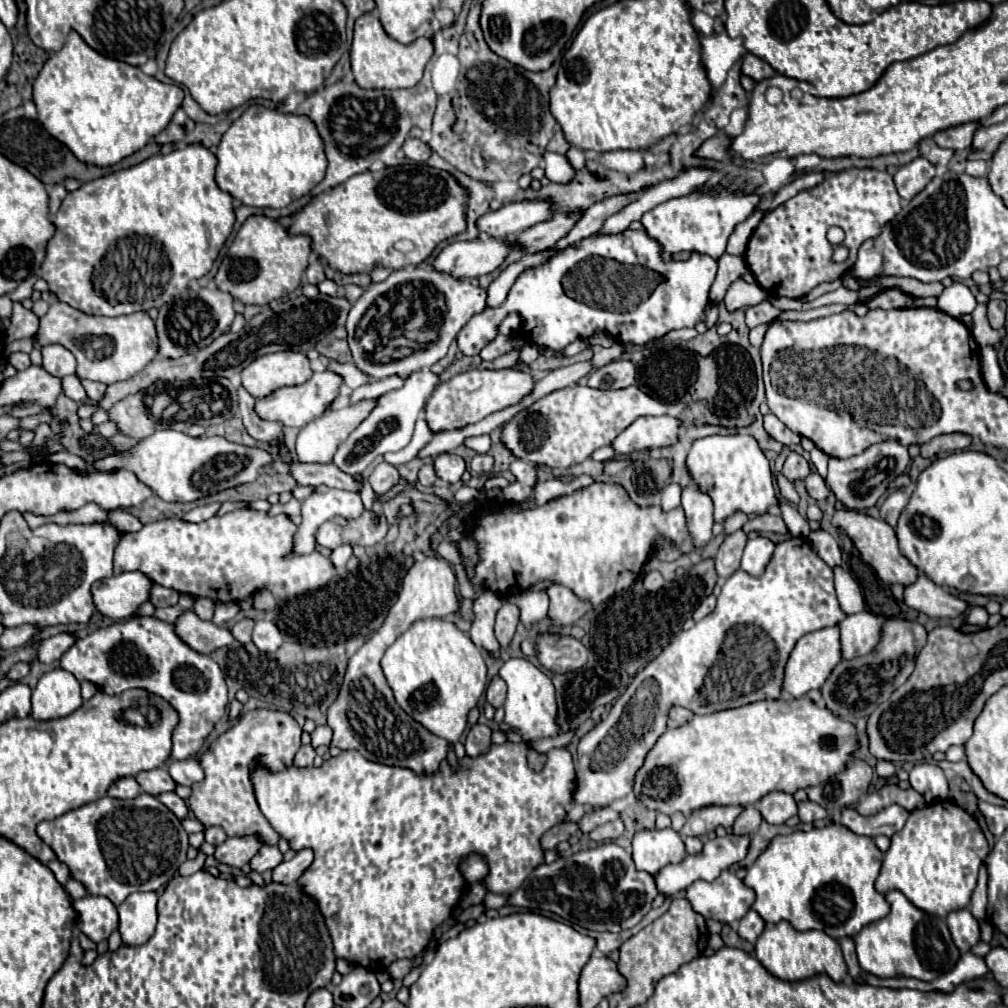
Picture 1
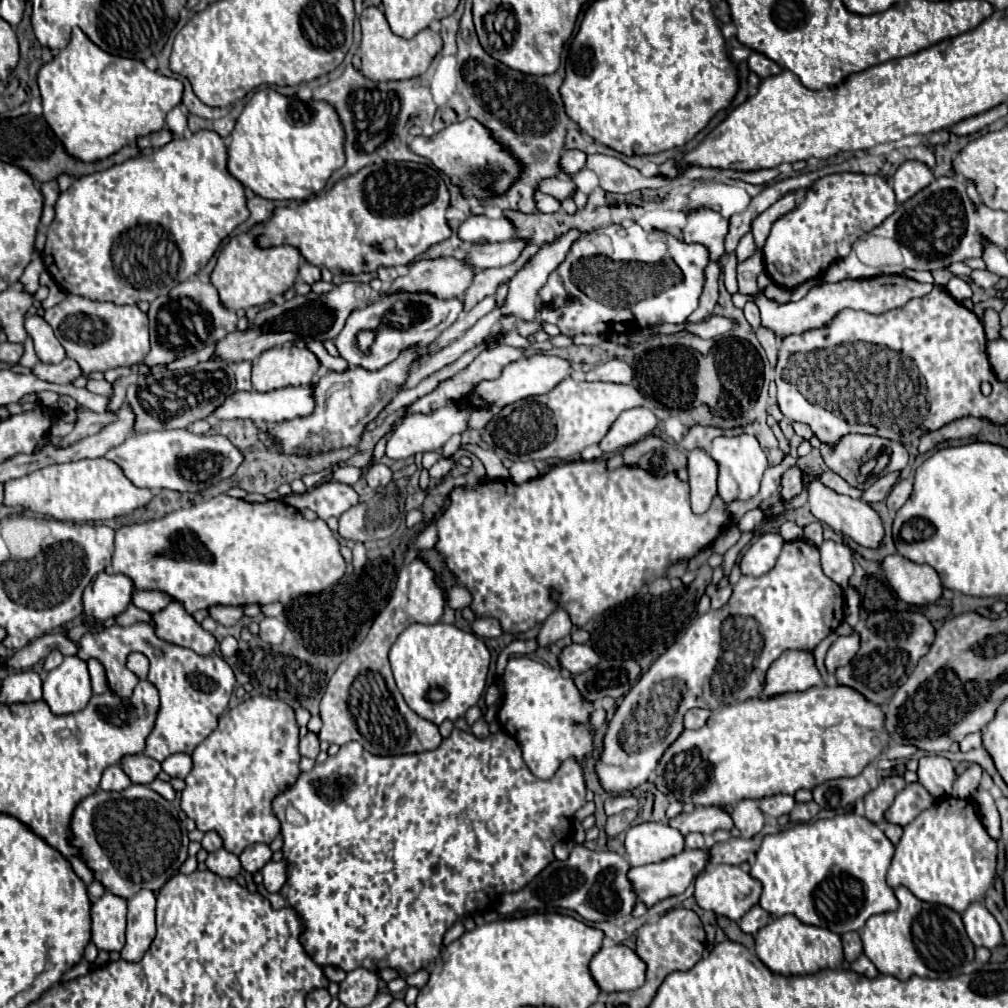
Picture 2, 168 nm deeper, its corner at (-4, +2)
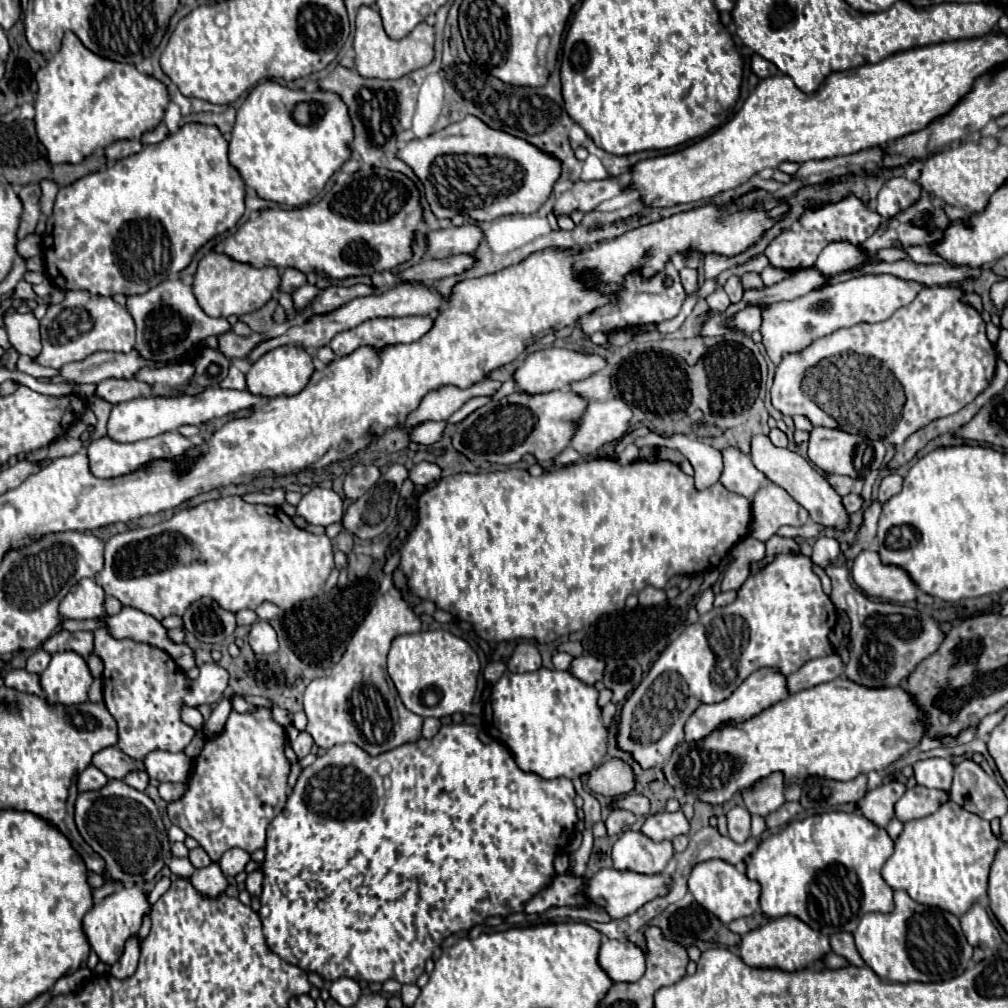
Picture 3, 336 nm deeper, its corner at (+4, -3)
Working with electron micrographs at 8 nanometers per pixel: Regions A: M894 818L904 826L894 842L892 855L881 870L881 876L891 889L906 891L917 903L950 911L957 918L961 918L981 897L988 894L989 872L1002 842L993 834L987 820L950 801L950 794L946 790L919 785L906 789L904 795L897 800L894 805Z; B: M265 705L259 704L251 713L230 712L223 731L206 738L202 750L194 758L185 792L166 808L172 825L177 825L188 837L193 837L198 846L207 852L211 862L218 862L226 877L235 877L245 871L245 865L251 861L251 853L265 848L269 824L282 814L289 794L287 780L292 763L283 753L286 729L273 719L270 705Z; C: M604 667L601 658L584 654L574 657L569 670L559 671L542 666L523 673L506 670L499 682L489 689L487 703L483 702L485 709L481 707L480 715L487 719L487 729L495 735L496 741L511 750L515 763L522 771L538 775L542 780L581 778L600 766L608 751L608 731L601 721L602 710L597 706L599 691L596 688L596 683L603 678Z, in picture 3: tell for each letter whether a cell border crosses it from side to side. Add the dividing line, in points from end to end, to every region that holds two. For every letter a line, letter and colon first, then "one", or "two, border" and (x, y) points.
A: two, border (949, 800), (947, 799), (933, 812), (919, 818), (912, 818), (904, 824)
B: two, border (250, 854), (246, 850), (233, 847), (218, 862)
C: two, border (567, 670), (583, 682), (595, 686)

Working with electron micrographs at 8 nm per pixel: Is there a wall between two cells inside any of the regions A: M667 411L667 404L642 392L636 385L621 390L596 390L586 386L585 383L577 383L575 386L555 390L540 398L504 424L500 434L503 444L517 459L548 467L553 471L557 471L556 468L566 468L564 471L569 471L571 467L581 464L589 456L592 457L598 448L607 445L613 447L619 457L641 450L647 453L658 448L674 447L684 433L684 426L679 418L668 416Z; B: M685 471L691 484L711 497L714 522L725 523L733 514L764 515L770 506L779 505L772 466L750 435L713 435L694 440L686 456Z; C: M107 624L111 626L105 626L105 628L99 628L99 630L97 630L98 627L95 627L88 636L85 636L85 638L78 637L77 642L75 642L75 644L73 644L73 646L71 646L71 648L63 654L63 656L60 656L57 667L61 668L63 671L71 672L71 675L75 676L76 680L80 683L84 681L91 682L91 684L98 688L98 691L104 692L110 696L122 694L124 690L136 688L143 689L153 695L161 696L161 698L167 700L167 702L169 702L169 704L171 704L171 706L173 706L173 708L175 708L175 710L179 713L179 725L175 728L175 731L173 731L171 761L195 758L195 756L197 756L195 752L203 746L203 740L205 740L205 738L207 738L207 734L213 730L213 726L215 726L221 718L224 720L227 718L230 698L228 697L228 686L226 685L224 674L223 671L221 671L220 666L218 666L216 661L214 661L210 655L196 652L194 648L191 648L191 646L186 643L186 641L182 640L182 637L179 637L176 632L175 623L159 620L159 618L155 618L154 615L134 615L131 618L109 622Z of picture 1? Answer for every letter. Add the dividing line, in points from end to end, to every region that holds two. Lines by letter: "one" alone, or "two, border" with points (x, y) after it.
A: two, border (666, 415), (640, 416), (610, 445)
B: one
C: one

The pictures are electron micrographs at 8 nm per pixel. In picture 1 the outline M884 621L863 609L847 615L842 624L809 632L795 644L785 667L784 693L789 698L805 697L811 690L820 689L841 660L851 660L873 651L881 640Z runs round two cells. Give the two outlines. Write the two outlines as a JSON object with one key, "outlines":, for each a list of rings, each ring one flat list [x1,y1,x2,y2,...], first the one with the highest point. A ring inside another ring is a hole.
{"outlines":[[[867,609,847,615,843,623,838,624,844,660,865,656,873,651,881,640,883,623,882,618]],[[839,625,809,632,795,644,785,667,784,693,789,698,805,697,811,690,820,689,835,666,844,660]]]}

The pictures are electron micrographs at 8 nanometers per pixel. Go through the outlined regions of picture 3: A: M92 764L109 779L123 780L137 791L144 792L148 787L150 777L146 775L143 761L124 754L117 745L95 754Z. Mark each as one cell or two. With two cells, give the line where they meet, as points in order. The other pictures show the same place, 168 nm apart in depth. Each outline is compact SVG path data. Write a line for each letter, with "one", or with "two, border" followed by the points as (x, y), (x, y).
A: two, border (145, 771), (134, 770), (121, 779)

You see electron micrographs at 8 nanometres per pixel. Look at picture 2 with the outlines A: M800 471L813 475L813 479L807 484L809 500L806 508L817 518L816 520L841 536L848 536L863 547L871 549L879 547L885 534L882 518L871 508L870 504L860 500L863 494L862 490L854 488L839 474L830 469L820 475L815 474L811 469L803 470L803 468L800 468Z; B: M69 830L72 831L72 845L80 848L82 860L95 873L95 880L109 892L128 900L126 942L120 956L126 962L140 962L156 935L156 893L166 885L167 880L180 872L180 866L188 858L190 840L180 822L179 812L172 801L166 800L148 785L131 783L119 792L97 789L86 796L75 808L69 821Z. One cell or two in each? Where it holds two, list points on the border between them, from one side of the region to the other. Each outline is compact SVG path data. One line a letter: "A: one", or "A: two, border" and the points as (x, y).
A: two, border (820, 475), (821, 480), (838, 493), (859, 499)
B: two, border (155, 893), (151, 889), (144, 888), (129, 900)

